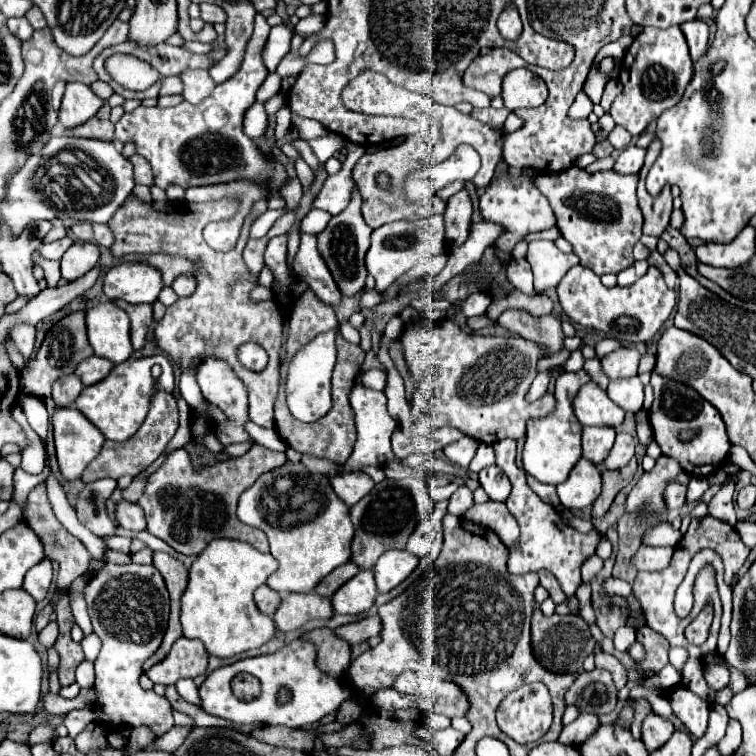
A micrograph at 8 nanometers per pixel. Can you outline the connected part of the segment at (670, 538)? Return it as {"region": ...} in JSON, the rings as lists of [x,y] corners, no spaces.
{"region":[[[659,521],[647,529],[641,543],[649,545],[649,547],[675,547],[681,541],[681,537],[683,537],[681,531],[673,529],[671,523]]]}

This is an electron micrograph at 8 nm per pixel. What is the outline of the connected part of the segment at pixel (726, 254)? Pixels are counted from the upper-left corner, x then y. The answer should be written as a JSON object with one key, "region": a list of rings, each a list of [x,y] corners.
{"region":[[[747,225],[731,243],[707,243],[695,253],[701,263],[713,267],[739,267],[755,255],[755,229]]]}

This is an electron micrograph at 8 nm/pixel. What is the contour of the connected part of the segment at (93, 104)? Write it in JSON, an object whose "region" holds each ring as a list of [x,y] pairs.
{"region":[[[67,83],[61,109],[59,109],[59,119],[63,127],[77,127],[85,121],[89,121],[103,105],[105,101],[99,99],[89,85],[85,83]]]}

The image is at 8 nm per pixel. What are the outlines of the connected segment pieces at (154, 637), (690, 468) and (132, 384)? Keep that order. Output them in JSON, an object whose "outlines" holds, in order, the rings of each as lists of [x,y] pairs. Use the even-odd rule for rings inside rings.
{"outlines":[[[[107,563],[87,581],[83,597],[93,631],[103,643],[95,661],[95,711],[125,725],[145,725],[157,737],[167,733],[173,727],[169,701],[139,685],[141,665],[159,649],[169,619],[169,593],[161,573],[153,565]]],[[[653,373],[651,385],[655,389],[655,401],[649,409],[649,423],[653,427],[653,437],[661,447],[663,455],[677,459],[683,471],[693,477],[711,475],[727,459],[727,451],[731,447],[727,431],[723,429],[723,419],[719,417],[719,411],[709,401],[703,401],[703,397],[699,397],[699,393],[695,393],[695,389],[691,389],[685,383]],[[685,429],[697,429],[697,435],[691,443],[681,443],[677,439],[679,431],[685,431]]],[[[153,355],[153,357],[139,357],[139,359],[135,359],[135,357],[131,357],[131,359],[127,359],[127,361],[123,361],[123,363],[119,363],[119,365],[115,365],[115,367],[111,369],[111,373],[109,373],[109,375],[107,375],[107,377],[105,377],[103,381],[99,381],[99,383],[95,383],[95,385],[91,385],[91,387],[85,387],[85,389],[83,389],[83,393],[79,395],[79,399],[75,401],[75,407],[77,407],[77,409],[79,409],[79,411],[81,411],[81,413],[83,413],[83,415],[85,415],[85,417],[87,417],[87,419],[89,419],[89,421],[91,421],[91,423],[93,423],[93,425],[95,425],[95,427],[97,427],[97,429],[99,429],[99,431],[103,433],[103,435],[105,435],[105,439],[111,439],[111,441],[127,441],[129,437],[133,437],[133,433],[137,433],[137,429],[139,429],[139,425],[143,423],[143,417],[147,415],[147,405],[149,405],[149,393],[153,391],[153,387],[155,387],[155,385],[157,385],[157,387],[161,387],[161,389],[165,389],[165,391],[169,391],[169,393],[173,393],[173,389],[175,389],[175,375],[173,375],[173,365],[171,365],[171,361],[169,361],[169,357],[167,357],[167,355]],[[153,365],[161,365],[161,369],[163,369],[163,375],[161,375],[161,379],[159,379],[159,385],[157,385],[157,383],[153,383],[153,381],[151,381],[151,375],[149,375],[149,371],[151,371],[151,367],[153,367]]]]}

